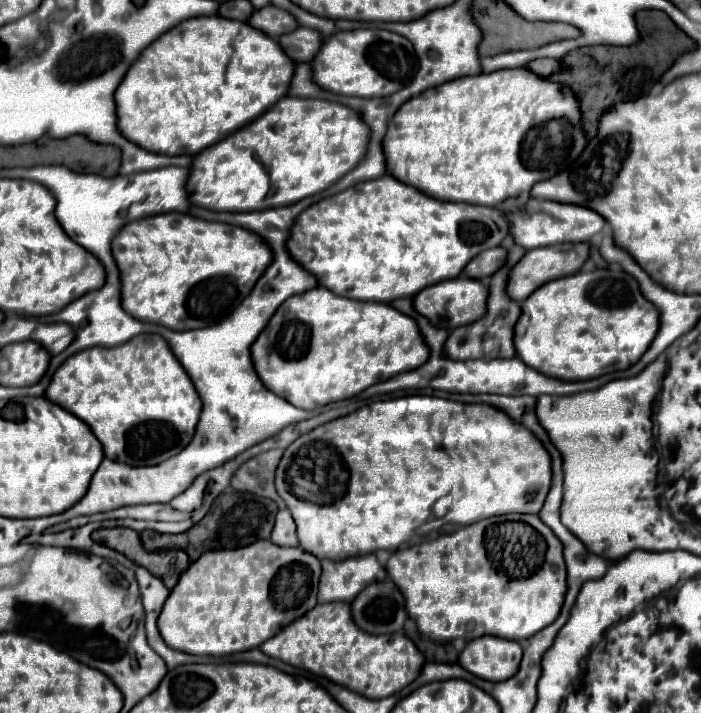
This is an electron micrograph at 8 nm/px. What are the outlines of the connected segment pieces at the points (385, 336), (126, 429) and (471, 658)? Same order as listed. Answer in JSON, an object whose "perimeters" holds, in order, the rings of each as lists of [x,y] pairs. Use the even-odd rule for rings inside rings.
{"perimeters":[[[[317,286],[309,292],[291,296],[277,308],[261,336],[253,342],[251,358],[257,376],[271,392],[289,400],[297,408],[315,410],[329,402],[359,394],[395,374],[419,368],[429,358],[429,348],[425,346],[415,320],[397,312],[391,304],[349,300]]],[[[139,334],[121,346],[87,348],[69,356],[53,374],[45,396],[89,424],[103,446],[105,458],[129,466],[161,464],[177,456],[193,438],[201,414],[201,398],[191,378],[159,334]]],[[[481,636],[467,642],[465,650],[459,654],[459,664],[477,678],[501,682],[517,672],[521,656],[523,646],[519,642],[497,636]]]]}

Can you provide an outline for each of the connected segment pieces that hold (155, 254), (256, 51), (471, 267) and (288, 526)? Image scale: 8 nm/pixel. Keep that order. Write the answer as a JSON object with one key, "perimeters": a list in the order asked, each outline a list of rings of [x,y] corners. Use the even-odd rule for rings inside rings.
{"perimeters":[[[[179,212],[155,214],[125,224],[113,238],[111,252],[121,272],[121,306],[125,312],[137,320],[161,324],[171,330],[193,330],[221,322],[241,304],[273,258],[269,246],[245,228],[207,222]]],[[[221,16],[189,18],[149,44],[141,52],[141,58],[135,60],[133,68],[125,72],[115,92],[117,128],[125,138],[141,144],[147,152],[195,156],[267,112],[287,94],[291,76],[293,62],[281,46],[273,38],[251,28],[247,22],[227,20]]],[[[491,248],[491,250],[485,250],[485,252],[477,254],[477,256],[465,266],[465,274],[467,274],[469,278],[485,280],[485,278],[489,278],[503,262],[505,262],[505,250],[503,250],[503,248]]],[[[287,510],[277,512],[277,522],[275,522],[275,528],[271,532],[271,540],[273,540],[273,544],[283,546],[283,548],[299,544],[297,532],[295,532],[295,522]]]]}

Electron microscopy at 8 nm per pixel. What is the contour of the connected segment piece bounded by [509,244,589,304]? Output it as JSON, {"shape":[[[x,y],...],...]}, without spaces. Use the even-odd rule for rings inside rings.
{"shape":[[[555,244],[553,248],[529,250],[513,266],[513,272],[509,272],[509,296],[513,296],[513,300],[517,300],[517,304],[521,304],[531,292],[535,292],[545,282],[551,282],[551,280],[579,272],[587,258],[589,258],[589,246],[587,244]]]}

